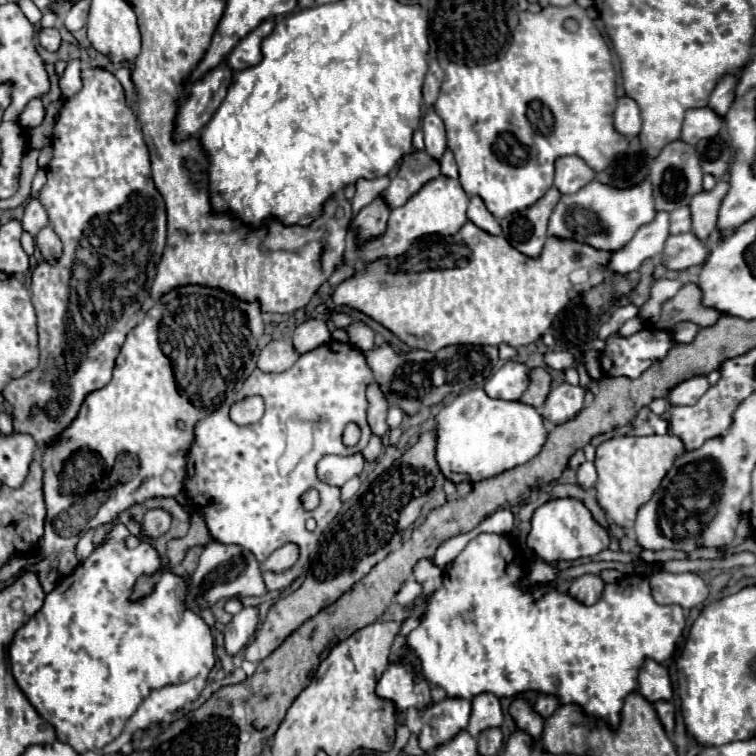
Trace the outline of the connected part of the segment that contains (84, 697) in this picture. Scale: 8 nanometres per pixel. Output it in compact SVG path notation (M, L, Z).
M115 525L107 535L109 543L95 549L69 577L61 579L61 583L45 597L41 611L17 631L9 649L11 671L17 685L37 713L55 727L57 739L69 743L77 753L103 749L111 743L151 691L189 683L193 679L201 685L202 692L215 665L211 629L197 613L185 607L185 577L163 573L161 581L153 587L153 593L139 601L131 601L137 577L159 569L159 557L145 541L135 549L127 549L123 545L127 535L129 531L125 525Z

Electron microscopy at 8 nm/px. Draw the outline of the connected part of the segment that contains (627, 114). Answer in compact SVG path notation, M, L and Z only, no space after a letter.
M621 97L615 109L615 129L625 135L625 137L637 137L641 131L641 115L639 115L639 107L633 99L629 97Z

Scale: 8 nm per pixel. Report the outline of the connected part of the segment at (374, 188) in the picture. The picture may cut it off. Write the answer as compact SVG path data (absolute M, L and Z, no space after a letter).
M379 177L375 181L367 181L367 179L357 181L357 185L355 185L357 187L357 193L353 197L353 215L359 209L363 209L365 205L369 205L385 187L389 187L389 183L391 183L389 177Z

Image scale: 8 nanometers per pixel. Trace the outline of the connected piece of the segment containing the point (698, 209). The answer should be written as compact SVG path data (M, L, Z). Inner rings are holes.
M719 181L715 189L701 191L691 199L689 209L691 209L693 233L697 235L697 239L705 241L717 229L717 213L727 191L729 191L729 183Z

